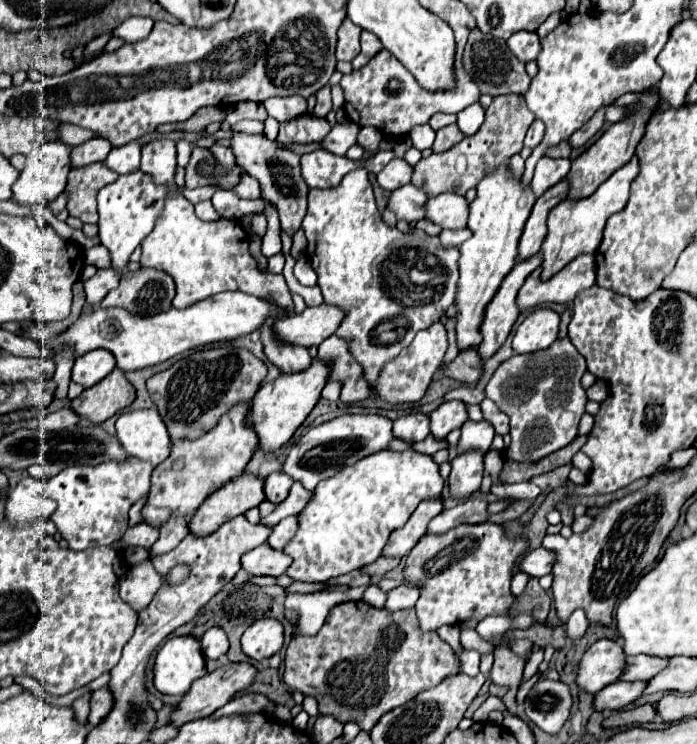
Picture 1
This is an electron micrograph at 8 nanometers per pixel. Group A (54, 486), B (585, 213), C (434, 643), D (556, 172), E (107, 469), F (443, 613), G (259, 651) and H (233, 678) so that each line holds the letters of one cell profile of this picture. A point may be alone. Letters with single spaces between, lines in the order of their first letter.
A E
B
C
D
F
G
H

